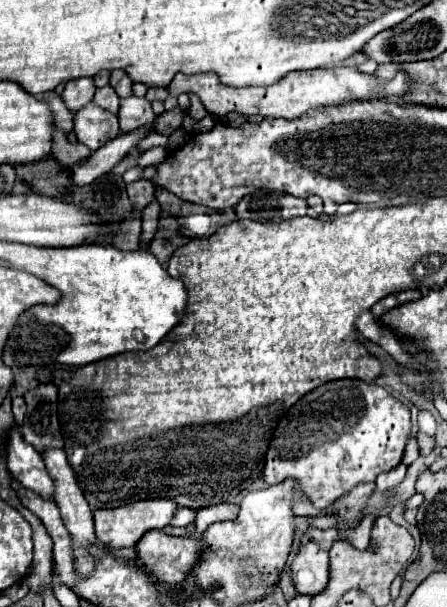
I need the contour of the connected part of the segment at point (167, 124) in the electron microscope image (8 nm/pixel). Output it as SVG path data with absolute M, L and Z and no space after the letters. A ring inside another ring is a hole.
M179 106L173 108L173 110L169 110L169 112L163 112L161 116L155 118L155 132L165 134L165 136L171 136L171 134L181 126L181 118L183 118L185 114L187 114L187 112L185 112L185 110L181 112Z

